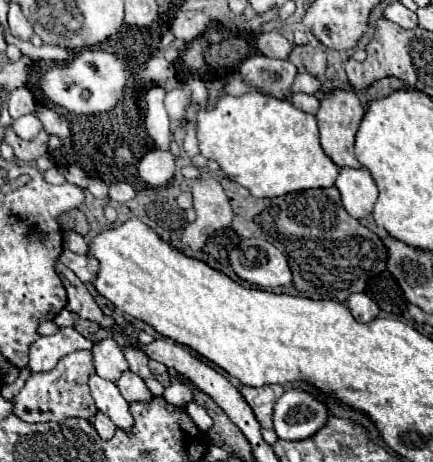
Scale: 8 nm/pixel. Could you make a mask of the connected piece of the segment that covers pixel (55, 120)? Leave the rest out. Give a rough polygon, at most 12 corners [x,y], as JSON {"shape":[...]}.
{"shape":[[37,104],[45,132],[69,136],[69,124],[55,110]]}

